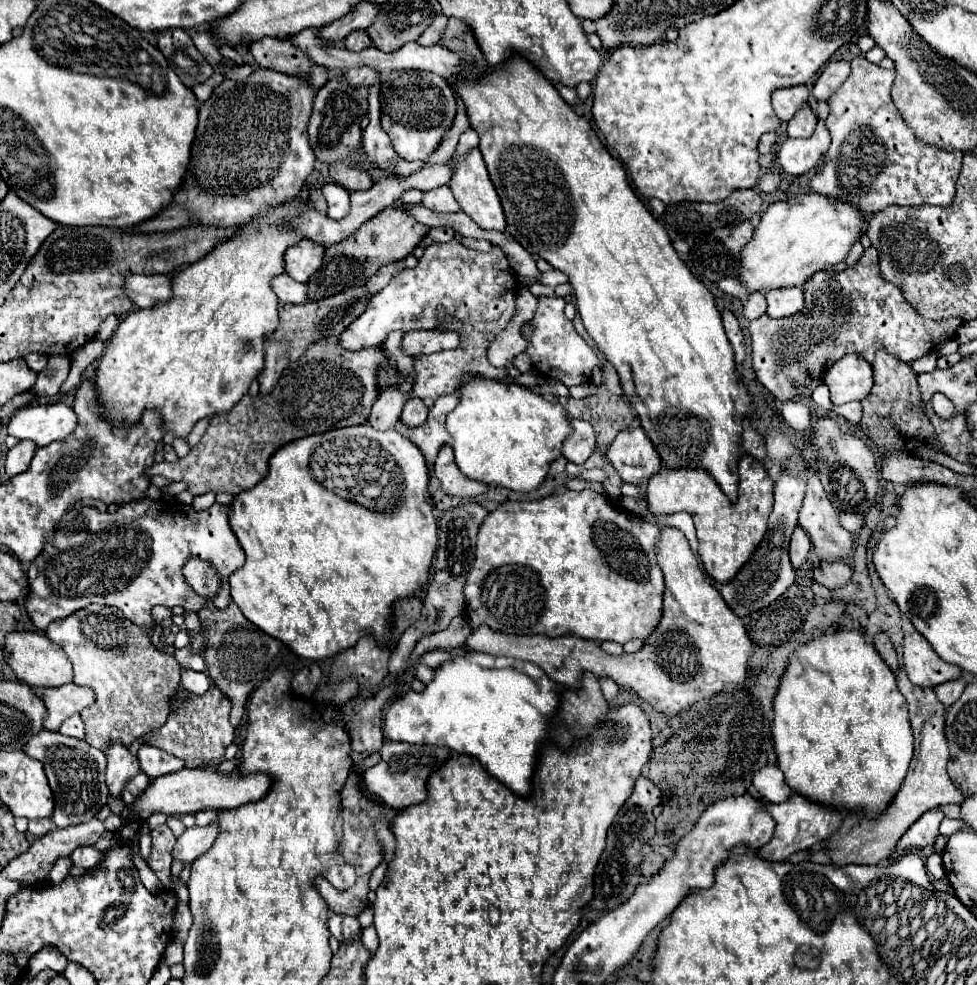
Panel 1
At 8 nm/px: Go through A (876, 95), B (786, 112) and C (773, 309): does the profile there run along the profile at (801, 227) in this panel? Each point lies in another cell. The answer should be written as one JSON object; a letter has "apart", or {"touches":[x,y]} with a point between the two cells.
{"A":{"touches":[841,201]},"B":"apart","C":{"touches":[782,288]}}

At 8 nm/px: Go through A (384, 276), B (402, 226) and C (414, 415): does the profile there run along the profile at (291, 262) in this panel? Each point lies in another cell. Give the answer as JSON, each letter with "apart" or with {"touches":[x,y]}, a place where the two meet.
{"A":"apart","B":{"touches":[318,267]},"C":"apart"}

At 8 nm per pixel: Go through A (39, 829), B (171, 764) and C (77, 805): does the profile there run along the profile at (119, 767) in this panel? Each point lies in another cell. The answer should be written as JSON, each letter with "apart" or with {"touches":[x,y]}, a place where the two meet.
{"A":"apart","B":{"touches":[139,763]},"C":{"touches":[105,773]}}

